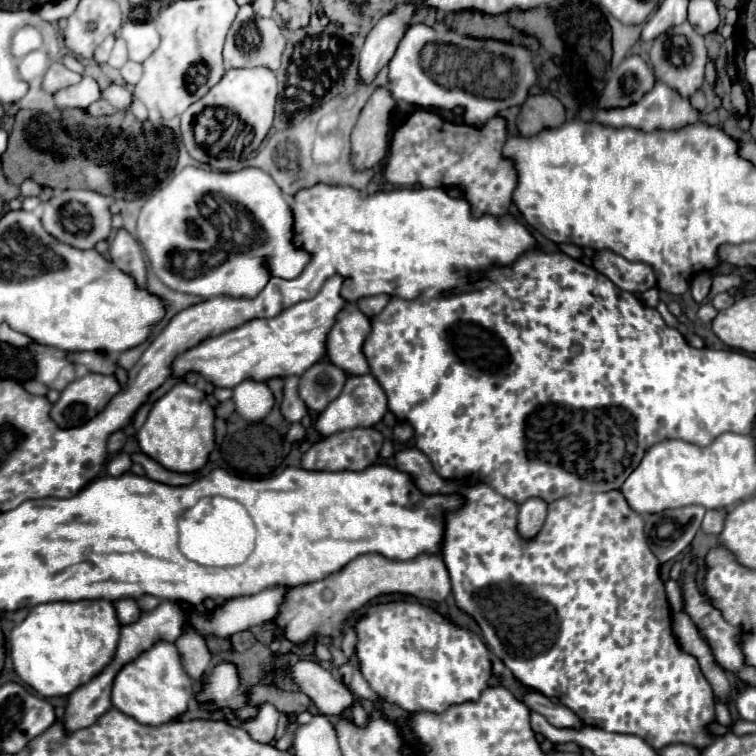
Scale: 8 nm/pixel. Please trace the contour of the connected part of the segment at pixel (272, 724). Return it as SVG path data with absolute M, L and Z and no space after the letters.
M264 702L262 706L258 706L260 714L256 712L252 718L244 718L240 722L236 722L238 728L244 728L252 740L260 742L260 744L272 744L274 742L274 734L276 734L276 726L278 726L278 718L280 712Z

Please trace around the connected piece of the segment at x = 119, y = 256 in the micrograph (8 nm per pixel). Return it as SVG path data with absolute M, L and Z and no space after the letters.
M118 230L110 240L110 260L124 274L130 274L140 288L146 288L146 256L140 242L126 230Z

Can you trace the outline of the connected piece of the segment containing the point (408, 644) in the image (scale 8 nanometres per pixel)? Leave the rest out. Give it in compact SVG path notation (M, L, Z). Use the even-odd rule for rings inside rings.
M386 602L386 604L372 604L366 614L354 624L356 630L356 658L358 658L358 670L370 684L370 688L386 702L400 706L404 712L434 712L440 714L448 710L454 704L474 702L478 696L490 686L492 676L492 656L488 646L482 642L482 638L468 628L452 624L446 616L440 612L422 606L418 602ZM422 648L438 648L436 658L426 662L420 656Z

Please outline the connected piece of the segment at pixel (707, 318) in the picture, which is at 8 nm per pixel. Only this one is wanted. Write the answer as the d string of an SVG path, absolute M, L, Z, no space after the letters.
M704 302L702 306L700 306L700 310L698 310L698 318L704 322L704 324L710 324L714 318L716 318L716 308L710 304L710 302Z

